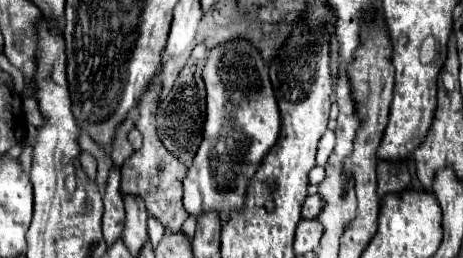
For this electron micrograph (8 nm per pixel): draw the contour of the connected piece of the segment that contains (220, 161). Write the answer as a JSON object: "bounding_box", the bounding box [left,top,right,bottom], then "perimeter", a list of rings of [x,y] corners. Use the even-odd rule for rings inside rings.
{"bounding_box":[183,41,281,221],"perimeter":[[[231,41],[215,47],[203,67],[207,89],[207,119],[203,141],[183,181],[183,205],[191,217],[219,213],[225,221],[233,211],[245,209],[247,187],[263,157],[277,143],[281,115],[261,55],[245,41]]]}

